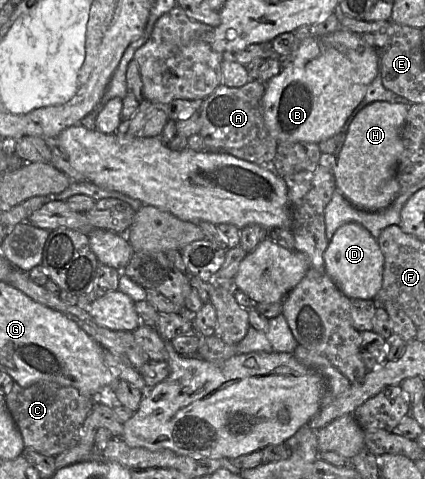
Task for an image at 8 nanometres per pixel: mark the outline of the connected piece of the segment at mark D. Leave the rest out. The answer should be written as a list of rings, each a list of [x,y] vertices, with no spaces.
[[[350,222],[339,227],[324,253],[325,271],[349,299],[374,300],[382,287],[384,257],[377,239],[362,225]]]

